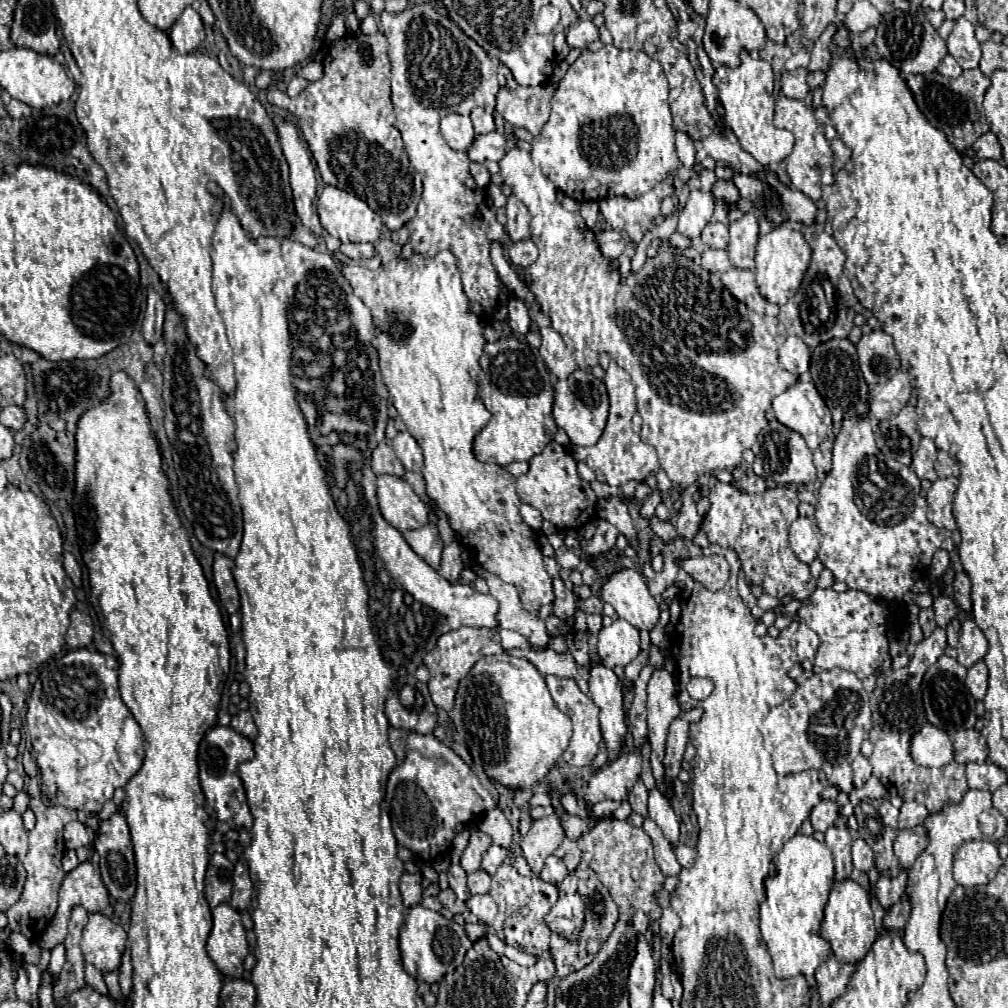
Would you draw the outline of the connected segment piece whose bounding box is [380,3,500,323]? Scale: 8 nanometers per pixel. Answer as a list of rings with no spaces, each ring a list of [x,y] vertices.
[[[422,3],[422,5],[408,5],[402,13],[386,13],[382,11],[382,29],[388,39],[388,55],[392,61],[392,103],[396,113],[396,127],[402,133],[406,153],[410,157],[412,167],[420,173],[424,191],[422,201],[418,203],[416,217],[406,225],[410,231],[410,245],[412,251],[422,257],[434,257],[438,251],[452,251],[456,257],[456,265],[462,277],[464,293],[470,301],[470,311],[482,321],[488,323],[498,307],[500,295],[500,277],[490,261],[490,241],[486,237],[486,225],[482,221],[480,205],[484,203],[482,193],[476,191],[476,181],[470,175],[471,161],[466,153],[454,151],[448,147],[444,137],[440,135],[440,119],[448,113],[470,115],[474,107],[484,107],[488,111],[494,109],[498,79],[496,79],[496,63],[486,55],[482,47],[476,45],[458,25],[454,25],[444,11]]]

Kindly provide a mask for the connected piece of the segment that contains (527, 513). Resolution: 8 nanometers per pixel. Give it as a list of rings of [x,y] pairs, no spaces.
[[[522,505],[520,507],[520,513],[522,513],[522,517],[524,517],[524,521],[534,529],[534,531],[540,531],[540,527],[542,527],[542,515],[540,515],[540,511],[538,509],[534,509],[532,505]]]

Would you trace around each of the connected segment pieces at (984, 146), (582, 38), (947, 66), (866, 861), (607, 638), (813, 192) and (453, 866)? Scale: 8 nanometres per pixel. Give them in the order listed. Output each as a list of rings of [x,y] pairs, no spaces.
[[[984,133],[982,137],[978,137],[978,141],[972,147],[978,159],[994,159],[994,161],[1002,159],[1002,147],[994,133]]]
[[[582,19],[578,25],[572,25],[566,33],[570,49],[586,49],[598,39],[598,27],[590,19]]]
[[[946,55],[946,57],[942,59],[942,63],[938,65],[938,73],[946,75],[946,77],[960,77],[962,67],[958,65],[958,61],[956,61],[952,55]]]
[[[856,839],[852,843],[852,861],[854,861],[854,867],[864,873],[868,873],[874,867],[872,849],[868,847],[868,843],[864,839]]]
[[[616,619],[612,625],[602,627],[598,633],[598,655],[606,667],[626,667],[640,653],[640,635],[624,619]]]
[[[782,95],[776,101],[774,125],[780,127],[780,129],[792,131],[794,137],[796,137],[794,151],[786,157],[786,169],[788,169],[792,187],[798,189],[798,191],[802,191],[812,201],[818,201],[820,193],[822,193],[822,187],[834,183],[834,175],[832,175],[832,149],[830,149],[830,143],[824,137],[824,133],[818,129],[814,113],[802,101],[788,99],[788,97]]]
[[[452,857],[452,863],[450,863],[446,875],[448,875],[448,883],[450,883],[452,891],[458,895],[458,899],[466,901],[470,897],[470,893],[468,893],[468,887],[466,887],[466,871],[460,867],[458,857]]]

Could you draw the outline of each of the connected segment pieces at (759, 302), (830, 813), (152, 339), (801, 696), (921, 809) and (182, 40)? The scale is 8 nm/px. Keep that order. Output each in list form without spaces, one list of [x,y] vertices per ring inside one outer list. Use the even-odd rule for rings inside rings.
[[[732,267],[730,271],[726,271],[722,275],[722,283],[724,287],[742,303],[748,305],[748,309],[770,316],[777,316],[779,307],[772,305],[770,301],[766,301],[760,293],[758,293],[758,285],[754,279],[752,271],[744,271],[738,267]]]
[[[820,801],[820,803],[812,809],[812,813],[810,813],[812,827],[814,827],[816,831],[822,831],[822,833],[834,823],[836,817],[838,817],[838,805],[836,805],[836,801]]]
[[[148,287],[148,309],[142,325],[142,335],[148,345],[154,345],[162,339],[162,323],[164,323],[164,311],[166,303],[160,293],[156,293],[152,287]]]
[[[830,669],[802,681],[794,695],[780,707],[774,707],[760,725],[764,745],[774,759],[778,775],[800,773],[808,767],[822,769],[828,783],[838,787],[842,793],[850,793],[854,789],[852,761],[860,753],[860,745],[868,737],[870,729],[870,697],[864,691],[862,681],[846,669]]]
[[[904,801],[900,807],[900,817],[898,817],[898,829],[910,829],[928,817],[928,809],[916,801]]]
[[[186,7],[176,23],[170,27],[168,37],[180,55],[192,53],[206,37],[200,15],[192,7]]]

